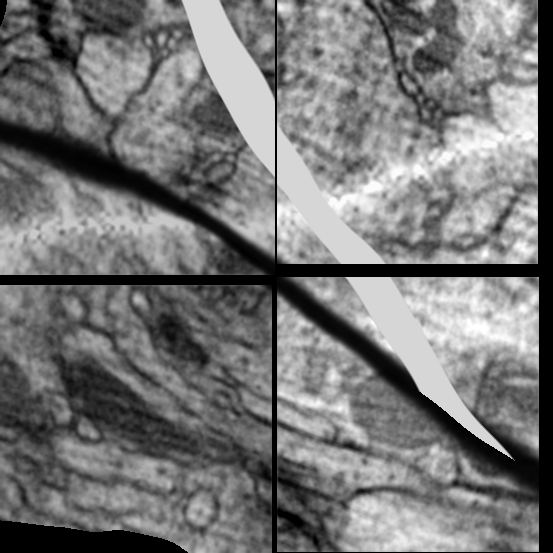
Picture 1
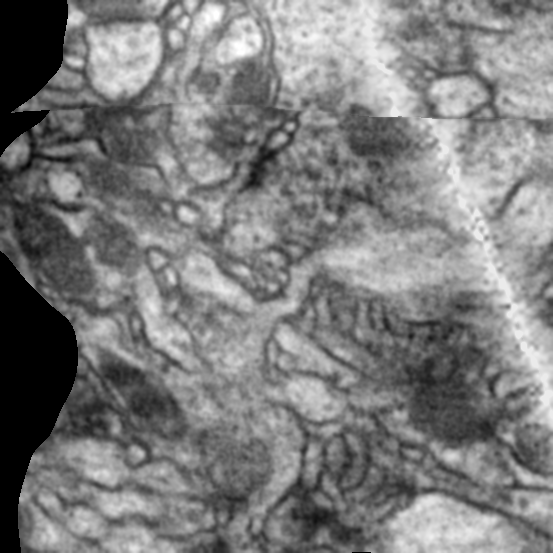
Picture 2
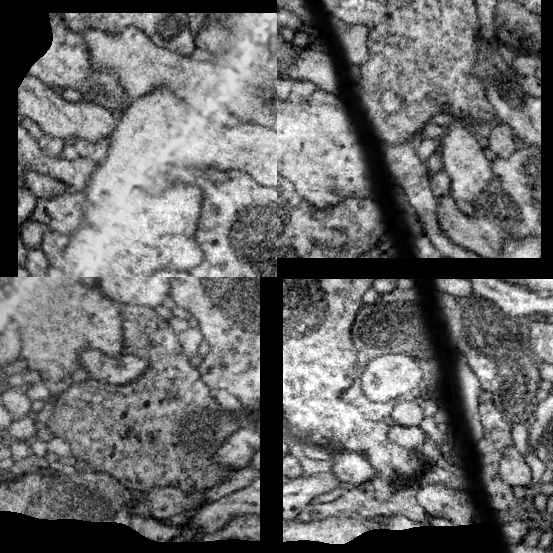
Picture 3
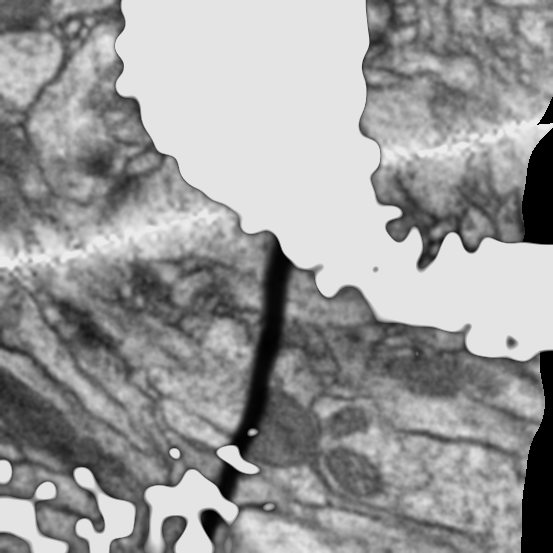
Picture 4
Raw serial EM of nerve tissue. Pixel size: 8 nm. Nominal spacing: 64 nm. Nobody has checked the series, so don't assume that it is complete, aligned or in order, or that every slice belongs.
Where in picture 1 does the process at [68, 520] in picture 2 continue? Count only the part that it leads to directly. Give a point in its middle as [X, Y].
[55, 501]

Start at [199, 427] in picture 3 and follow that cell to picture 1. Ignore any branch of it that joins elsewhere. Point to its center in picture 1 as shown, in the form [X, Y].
[446, 18]

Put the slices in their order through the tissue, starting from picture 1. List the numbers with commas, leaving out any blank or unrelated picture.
1, 4, 2, 3

